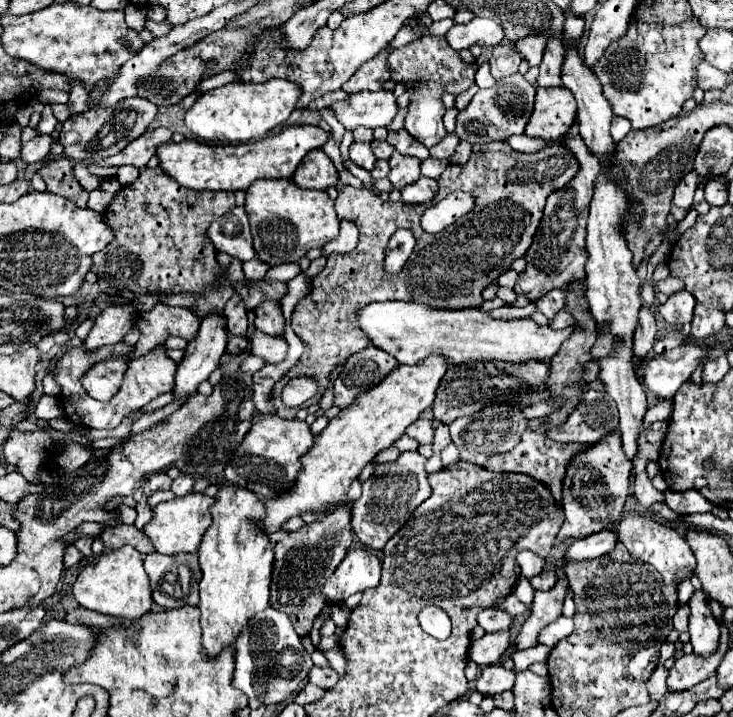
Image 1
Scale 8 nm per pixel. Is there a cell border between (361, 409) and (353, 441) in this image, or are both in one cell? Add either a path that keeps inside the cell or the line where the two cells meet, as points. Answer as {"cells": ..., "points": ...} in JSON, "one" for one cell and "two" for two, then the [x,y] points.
{"cells":"one","points":[[356,425]]}

